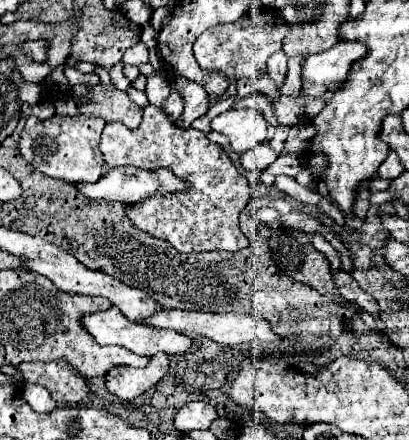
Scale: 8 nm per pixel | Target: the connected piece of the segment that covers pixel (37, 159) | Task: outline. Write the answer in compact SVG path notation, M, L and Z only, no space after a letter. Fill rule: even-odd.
M28 117L26 127L22 131L22 139L18 143L18 149L22 157L40 169L40 173L62 179L66 183L94 183L102 175L104 169L104 157L98 149L98 141L104 129L104 121L98 117L50 117L50 119L36 119Z

